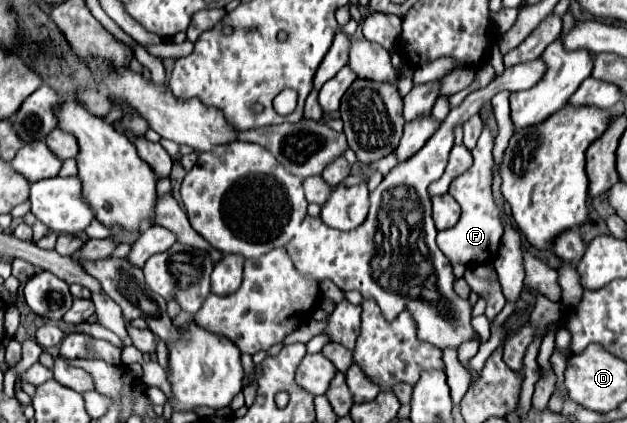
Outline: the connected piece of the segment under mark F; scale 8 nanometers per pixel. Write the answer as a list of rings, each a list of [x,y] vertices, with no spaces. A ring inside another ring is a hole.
[[[485,127],[477,141],[477,147],[471,151],[473,165],[463,175],[453,179],[453,183],[449,187],[448,193],[453,195],[453,199],[460,205],[461,216],[455,227],[437,233],[437,247],[451,261],[451,265],[461,263],[467,267],[467,265],[471,265],[471,261],[487,263],[487,261],[495,259],[495,255],[499,251],[503,227],[501,227],[493,197],[491,197],[491,165],[493,165],[491,149],[493,149],[493,135]]]

